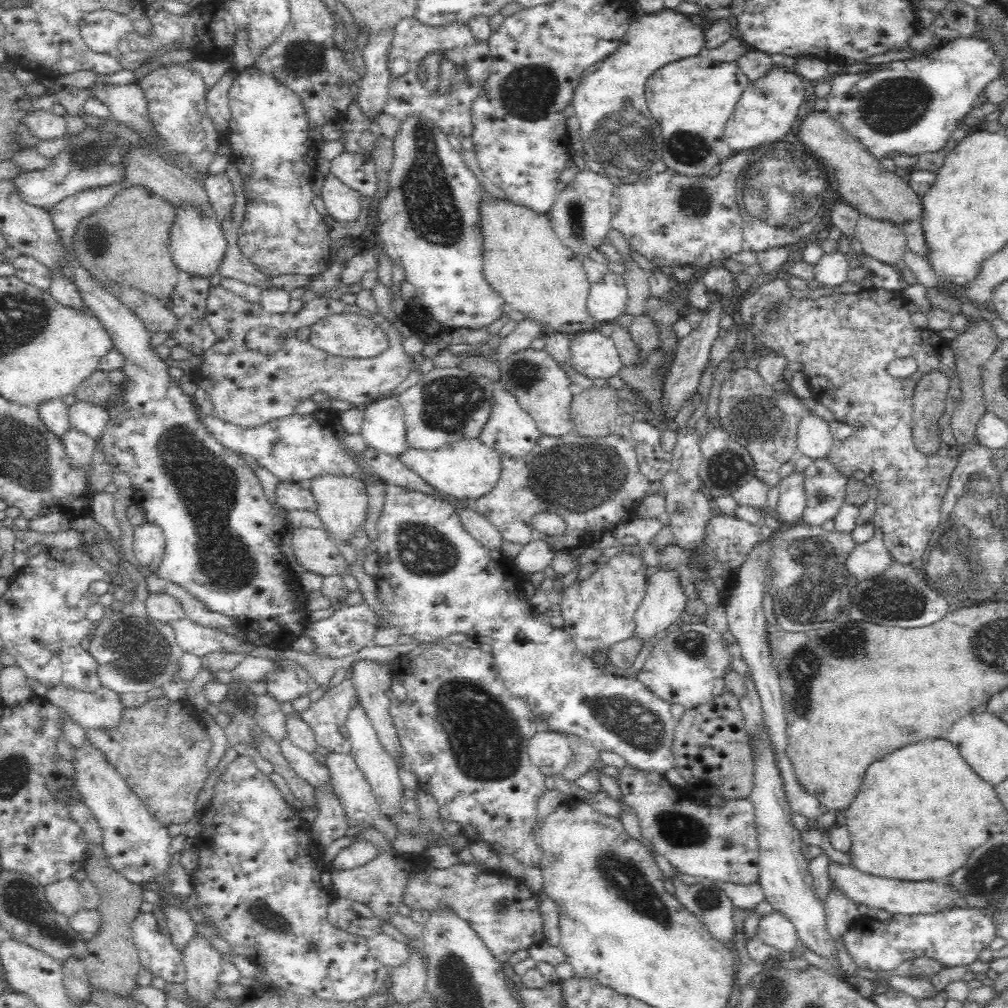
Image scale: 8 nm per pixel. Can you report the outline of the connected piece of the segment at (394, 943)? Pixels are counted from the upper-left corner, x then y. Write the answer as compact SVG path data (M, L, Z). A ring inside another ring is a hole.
M384 932L366 938L366 946L371 956L388 969L402 966L409 958L406 944Z

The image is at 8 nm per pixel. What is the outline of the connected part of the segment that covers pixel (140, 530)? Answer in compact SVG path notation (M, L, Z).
M149 523L135 526L134 530L133 551L138 563L156 571L166 554L163 530Z

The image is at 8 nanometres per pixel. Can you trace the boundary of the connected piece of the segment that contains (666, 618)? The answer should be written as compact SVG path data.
M673 568L659 569L654 575L650 576L646 594L634 616L636 622L635 636L641 636L641 638L655 636L666 631L670 625L677 625L680 615L686 612L685 606L687 605L687 598L681 585L679 572Z

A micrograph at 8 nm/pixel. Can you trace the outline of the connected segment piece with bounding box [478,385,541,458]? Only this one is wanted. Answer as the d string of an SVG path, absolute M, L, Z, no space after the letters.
M496 385L492 390L492 410L479 439L503 457L522 458L532 450L540 434L536 421L519 405L517 398L501 385Z

